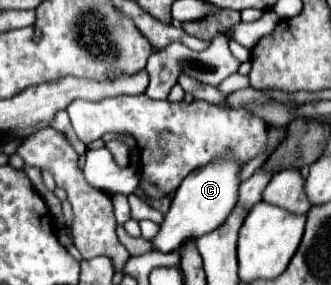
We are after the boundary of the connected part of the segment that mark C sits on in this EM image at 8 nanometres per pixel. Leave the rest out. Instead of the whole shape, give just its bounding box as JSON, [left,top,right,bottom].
[150,161,240,253]

